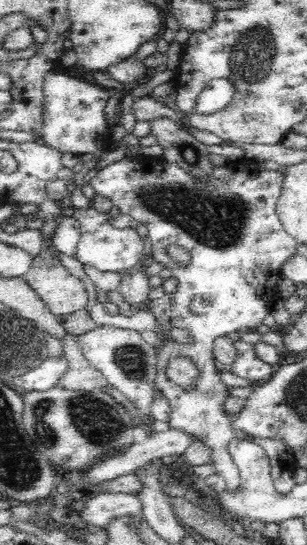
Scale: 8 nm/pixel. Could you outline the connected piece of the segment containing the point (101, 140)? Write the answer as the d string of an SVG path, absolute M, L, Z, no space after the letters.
M60 65L55 66L44 78L42 84L44 98L44 127L40 136L46 144L62 154L71 153L79 157L83 154L94 155L100 159L112 147L111 128L106 123L104 111L109 99L108 88L99 86L78 77L62 72Z

